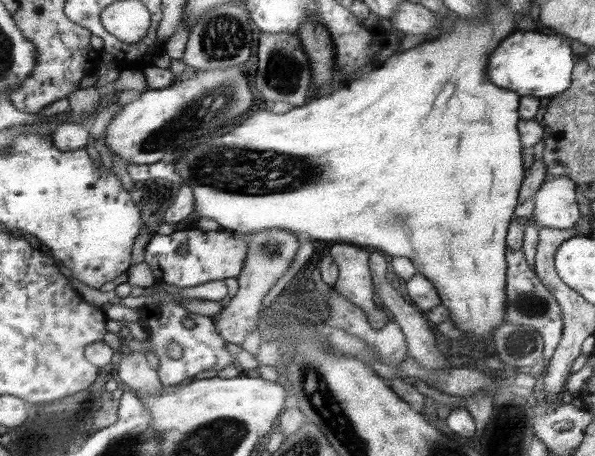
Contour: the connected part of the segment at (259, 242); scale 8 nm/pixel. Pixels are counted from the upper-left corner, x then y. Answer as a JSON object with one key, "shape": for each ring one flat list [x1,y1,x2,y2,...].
{"shape":[[254,232,253,234,238,236,243,237,248,244,248,258,246,258,244,270,237,277,239,283,238,293,230,300,229,305,215,316,212,316,212,319,215,321,216,332,218,332,221,339,241,344,250,335,249,333,255,330,255,324,259,320,259,312,262,310,262,300,269,289,275,284,276,280,290,267,293,257,297,254,299,242,289,232]]}

